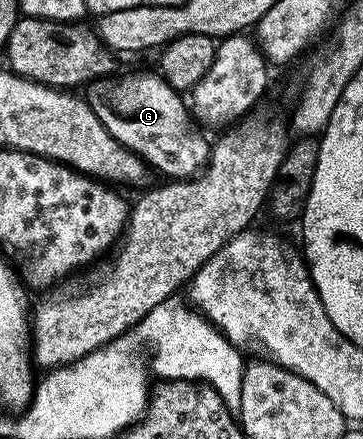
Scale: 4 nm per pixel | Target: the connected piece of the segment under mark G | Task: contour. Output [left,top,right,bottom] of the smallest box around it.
[88,70,211,181]

